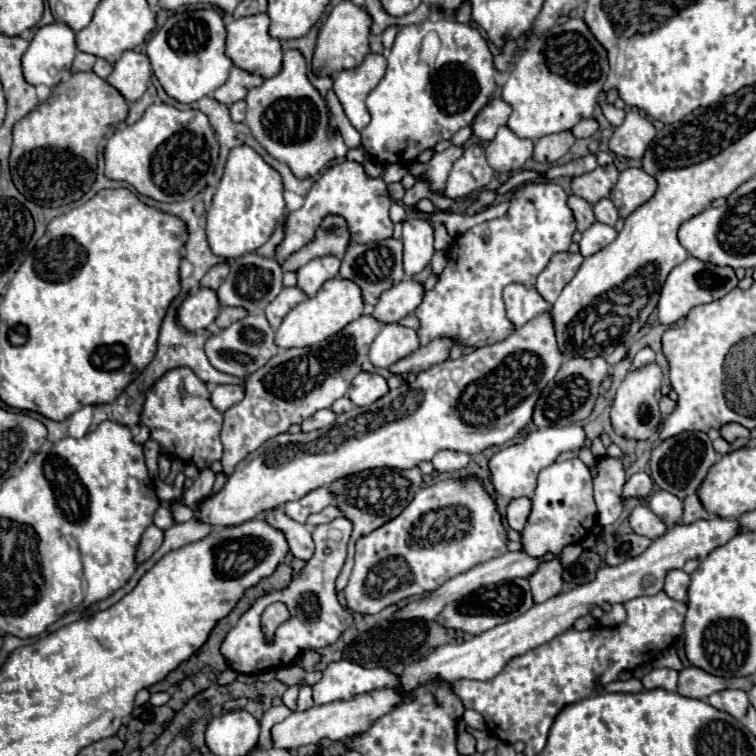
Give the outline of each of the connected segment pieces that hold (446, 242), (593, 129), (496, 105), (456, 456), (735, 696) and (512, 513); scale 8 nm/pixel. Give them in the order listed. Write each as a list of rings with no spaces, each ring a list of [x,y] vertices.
[[[437,223],[435,225],[435,249],[449,249],[451,245],[451,237],[447,235],[447,230],[443,223]]]
[[[583,119],[583,121],[579,121],[575,127],[573,127],[573,135],[575,137],[583,137],[583,139],[587,139],[587,137],[591,137],[591,135],[595,135],[599,131],[599,123],[597,123],[597,119]]]
[[[503,99],[489,101],[473,121],[473,135],[477,135],[481,141],[493,141],[497,129],[507,123],[509,115],[511,107]]]
[[[449,449],[439,451],[439,453],[431,459],[435,471],[439,471],[439,473],[445,473],[445,471],[459,471],[459,469],[463,469],[469,461],[471,461],[471,457],[469,457],[467,453],[449,451]]]
[[[723,689],[719,693],[713,693],[711,697],[707,697],[707,703],[713,705],[715,709],[719,709],[719,711],[733,715],[735,719],[745,717],[747,707],[749,707],[747,693],[741,691],[741,689]]]
[[[519,497],[513,499],[507,507],[507,523],[511,529],[521,531],[523,525],[527,523],[527,517],[531,513],[531,499],[529,497]]]

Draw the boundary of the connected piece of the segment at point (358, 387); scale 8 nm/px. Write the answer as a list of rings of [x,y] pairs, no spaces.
[[[359,373],[353,379],[351,387],[349,387],[349,399],[357,407],[367,407],[367,405],[375,403],[377,399],[381,399],[387,391],[389,391],[387,381],[381,375],[375,375],[375,373]]]

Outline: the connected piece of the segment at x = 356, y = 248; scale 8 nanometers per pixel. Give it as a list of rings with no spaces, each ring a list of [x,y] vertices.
[[[389,237],[389,239],[383,239],[383,241],[377,241],[377,243],[365,243],[365,245],[355,245],[351,243],[347,247],[347,253],[341,261],[341,271],[339,275],[343,279],[349,279],[349,281],[355,281],[361,289],[361,295],[363,295],[363,301],[369,303],[369,305],[375,305],[381,297],[383,291],[387,291],[389,287],[397,285],[399,281],[403,281],[405,273],[403,273],[403,243]]]

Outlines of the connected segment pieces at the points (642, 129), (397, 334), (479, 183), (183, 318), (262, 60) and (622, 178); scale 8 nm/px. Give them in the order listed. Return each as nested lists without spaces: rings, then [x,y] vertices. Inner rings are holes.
[[[631,111],[627,113],[625,123],[613,129],[613,135],[609,139],[609,149],[615,155],[627,159],[641,159],[653,137],[655,137],[655,127],[651,125],[651,121]]]
[[[387,323],[371,343],[369,361],[375,367],[389,367],[395,361],[411,355],[419,347],[417,333],[399,323]]]
[[[473,143],[455,161],[447,179],[445,197],[457,199],[457,201],[465,199],[471,193],[485,189],[491,183],[491,179],[493,179],[493,169],[485,159],[485,147],[479,143]]]
[[[199,289],[197,293],[189,295],[181,307],[179,307],[179,323],[191,331],[191,333],[199,333],[205,331],[209,327],[209,323],[215,321],[215,317],[219,315],[219,297],[213,289]]]
[[[267,13],[251,15],[251,17],[241,17],[237,21],[227,23],[227,57],[241,69],[249,73],[257,73],[261,77],[273,77],[279,73],[279,65],[283,63],[283,49],[279,39],[269,35],[269,17]]]
[[[625,169],[619,173],[619,181],[611,189],[611,201],[619,209],[619,215],[625,219],[639,205],[647,203],[657,189],[657,181],[647,175],[643,169]]]

